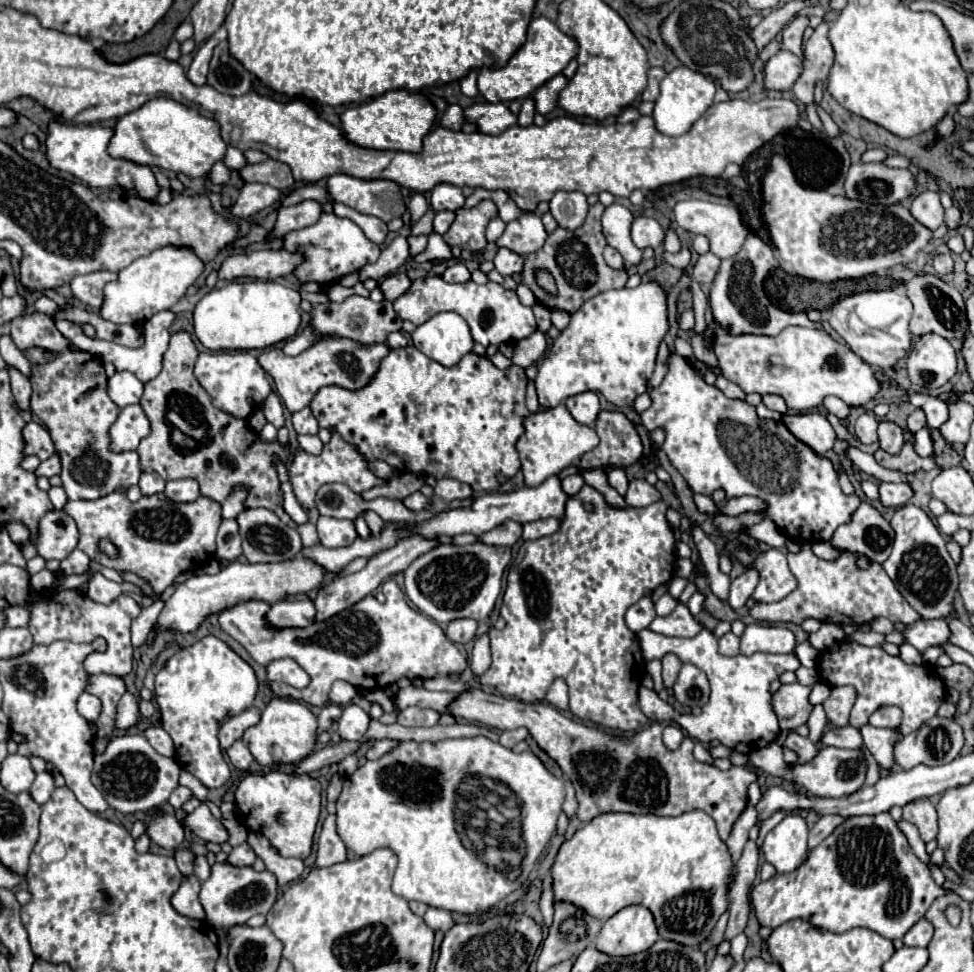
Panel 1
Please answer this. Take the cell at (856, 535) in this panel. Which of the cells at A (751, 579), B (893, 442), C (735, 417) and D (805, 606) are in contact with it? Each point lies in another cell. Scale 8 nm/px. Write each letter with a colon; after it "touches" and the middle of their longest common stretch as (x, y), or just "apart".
A: apart
B: apart
C: touches (845, 523)
D: touches (850, 551)

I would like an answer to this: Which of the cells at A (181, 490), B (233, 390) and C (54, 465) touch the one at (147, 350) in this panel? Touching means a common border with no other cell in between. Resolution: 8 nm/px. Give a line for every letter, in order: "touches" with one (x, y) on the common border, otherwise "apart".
A: apart
B: apart
C: apart

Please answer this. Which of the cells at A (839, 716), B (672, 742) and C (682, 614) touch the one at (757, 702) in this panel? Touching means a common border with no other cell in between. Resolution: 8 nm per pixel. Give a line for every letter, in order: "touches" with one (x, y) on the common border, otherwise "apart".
A: apart
B: touches (679, 727)
C: touches (674, 636)

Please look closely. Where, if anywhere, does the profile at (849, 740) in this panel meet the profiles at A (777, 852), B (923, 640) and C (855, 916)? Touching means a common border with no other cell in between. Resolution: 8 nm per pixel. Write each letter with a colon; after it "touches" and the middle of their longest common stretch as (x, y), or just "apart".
A: apart
B: apart
C: apart

